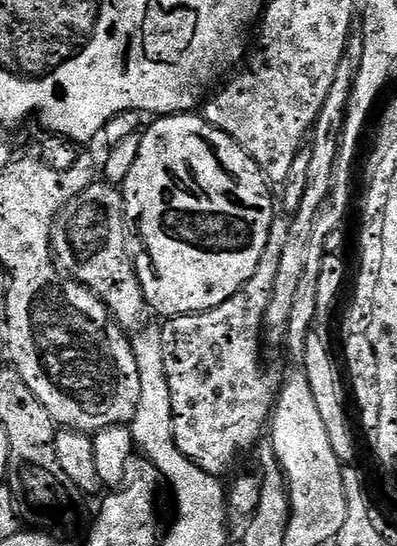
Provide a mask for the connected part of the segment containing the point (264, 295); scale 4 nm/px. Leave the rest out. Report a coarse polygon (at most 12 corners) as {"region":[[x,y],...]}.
{"region":[[290,218],[230,300],[160,330],[176,443],[224,476],[278,382],[260,363]]}

